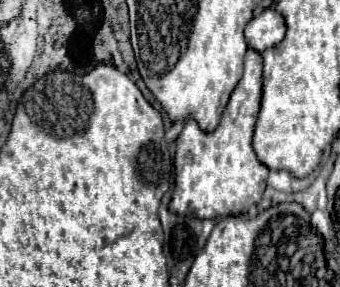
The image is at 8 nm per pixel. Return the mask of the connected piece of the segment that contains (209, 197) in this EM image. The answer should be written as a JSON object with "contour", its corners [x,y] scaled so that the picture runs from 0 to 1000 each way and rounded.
{"contour":[[[729,167],[718,209],[718,265],[688,307],[671,369],[653,390],[629,460],[588,453],[571,411],[541,425],[541,453],[518,488],[518,669],[500,732],[576,760],[641,760],[653,746],[729,746],[765,704],[788,627],[788,585],[759,557],[741,516],[741,467],[771,341],[771,195]]]}

